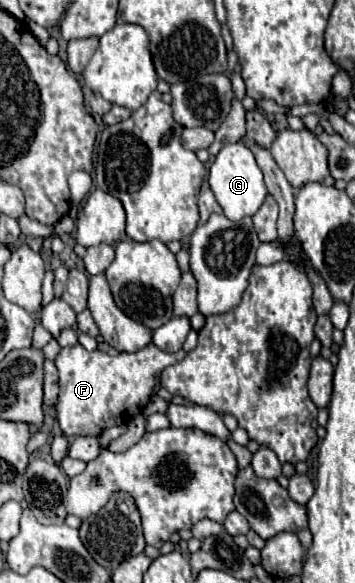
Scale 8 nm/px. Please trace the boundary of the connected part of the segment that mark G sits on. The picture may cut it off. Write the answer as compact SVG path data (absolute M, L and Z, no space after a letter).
M235 142L235 144L225 144L219 154L215 156L211 168L209 168L209 186L219 202L219 206L223 208L225 216L229 220L243 220L245 216L253 216L259 206L265 200L267 188L263 182L263 172L257 166L251 150L243 144L243 142Z

